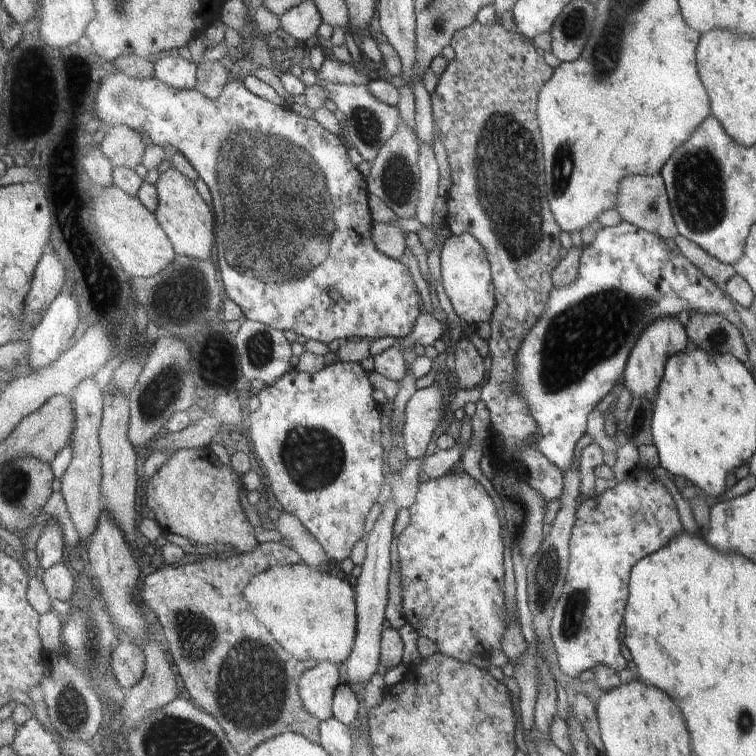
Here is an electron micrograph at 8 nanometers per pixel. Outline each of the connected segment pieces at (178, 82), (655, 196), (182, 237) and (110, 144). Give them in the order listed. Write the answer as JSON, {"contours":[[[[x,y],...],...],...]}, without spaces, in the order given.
{"contours":[[[[169,55],[156,62],[157,78],[169,84],[171,88],[193,90],[198,82],[197,72],[198,65],[180,55]]],[[[659,174],[654,176],[628,175],[621,178],[617,186],[614,210],[619,213],[621,221],[627,222],[640,230],[655,234],[663,240],[673,239],[678,235],[670,214],[666,191]]],[[[171,168],[160,174],[156,187],[159,197],[156,217],[172,240],[175,252],[199,260],[210,260],[216,245],[216,216],[213,207],[197,190],[196,182]]],[[[127,125],[105,128],[100,148],[113,166],[137,168],[147,152],[148,140]]]]}

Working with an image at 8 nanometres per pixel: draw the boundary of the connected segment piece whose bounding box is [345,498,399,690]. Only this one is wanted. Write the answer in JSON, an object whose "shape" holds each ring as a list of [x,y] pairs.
{"shape":[[[393,498],[382,504],[382,512],[366,537],[367,558],[361,566],[361,574],[358,579],[353,580],[356,589],[357,636],[352,655],[345,664],[349,684],[353,690],[357,690],[357,684],[367,686],[369,678],[375,676],[379,663],[381,663],[382,632],[384,631],[383,626],[385,626],[386,608],[389,604],[389,585],[395,576],[391,571],[391,562],[393,562],[391,560],[393,558],[391,556],[391,542],[393,542],[393,526],[395,526],[398,511],[399,508],[397,508]]]}

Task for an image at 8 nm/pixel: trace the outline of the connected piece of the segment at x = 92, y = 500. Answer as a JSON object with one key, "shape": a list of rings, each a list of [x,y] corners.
{"shape":[[[85,378],[73,393],[73,403],[76,412],[74,435],[71,445],[74,448],[74,457],[62,480],[62,496],[66,503],[70,518],[80,534],[81,540],[86,542],[97,530],[99,518],[105,514],[102,492],[102,446],[100,428],[104,415],[103,390],[91,378]]]}

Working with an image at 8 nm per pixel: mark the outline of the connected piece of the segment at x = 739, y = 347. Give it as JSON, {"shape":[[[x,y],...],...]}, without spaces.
{"shape":[[[691,311],[684,332],[689,344],[703,351],[731,355],[741,364],[748,360],[748,349],[742,333],[723,316]]]}

